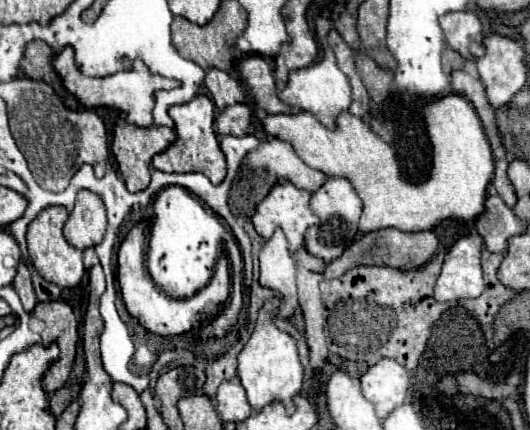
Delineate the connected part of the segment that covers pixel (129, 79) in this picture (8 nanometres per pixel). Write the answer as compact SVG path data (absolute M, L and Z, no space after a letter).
M69 46L63 48L61 54L55 54L53 68L61 76L67 92L73 94L85 108L109 106L109 108L121 110L121 112L127 114L127 122L129 124L137 124L137 126L151 126L151 122L153 122L153 118L151 118L153 92L157 88L165 88L165 90L177 88L177 84L179 84L177 80L169 80L169 78L163 78L159 74L151 74L149 68L141 60L135 60L133 70L129 70L129 72L117 72L117 74L105 76L105 78L87 78L87 76L81 76L81 72L75 66L75 60L73 60L73 50Z

